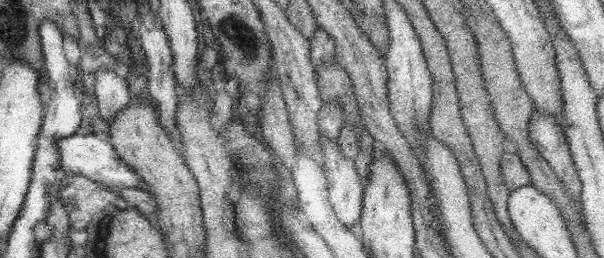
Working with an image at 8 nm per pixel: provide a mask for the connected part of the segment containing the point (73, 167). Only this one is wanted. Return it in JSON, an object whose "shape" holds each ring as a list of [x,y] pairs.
{"shape":[[[70,134],[68,137],[57,139],[58,166],[64,172],[64,176],[80,176],[87,178],[108,189],[118,193],[118,198],[133,207],[144,219],[152,225],[156,225],[155,202],[152,196],[143,191],[142,180],[128,168],[121,158],[116,156],[108,139],[96,137],[94,134]]]}

